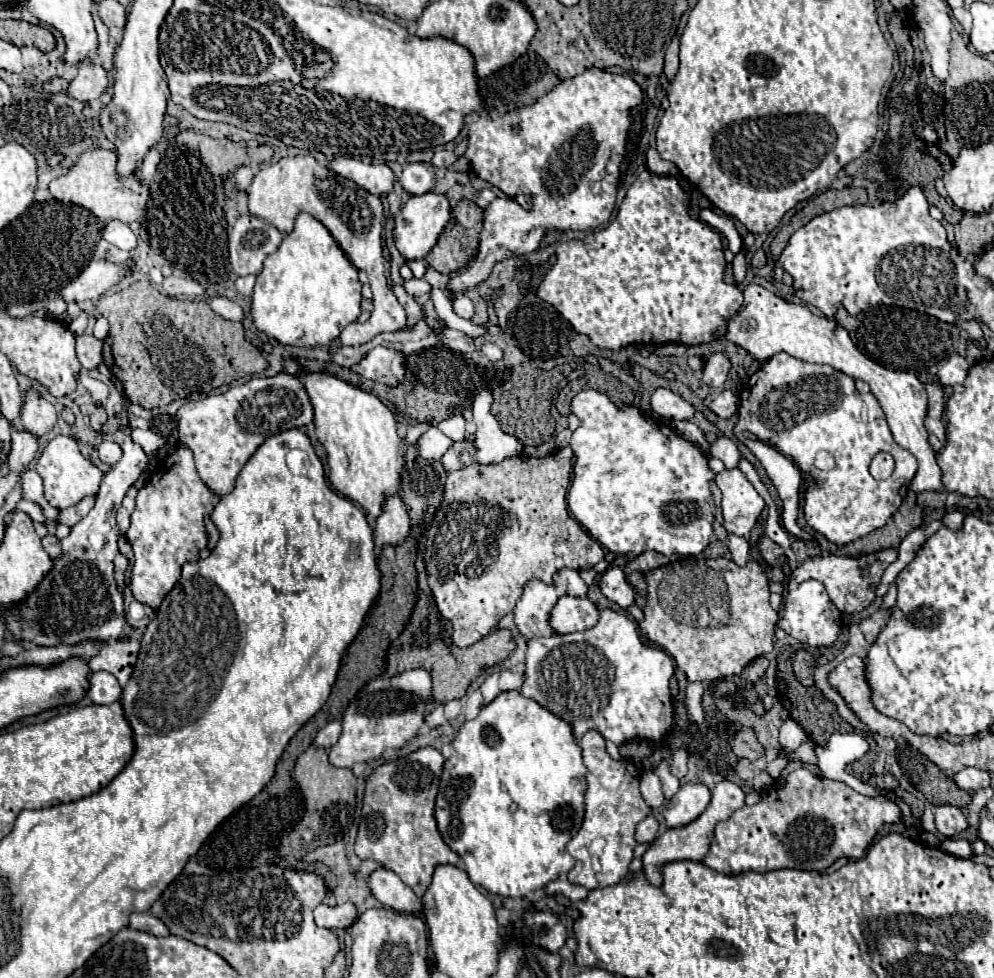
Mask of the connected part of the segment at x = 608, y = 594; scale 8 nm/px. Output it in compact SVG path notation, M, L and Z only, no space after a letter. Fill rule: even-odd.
M609 568L603 572L599 588L607 600L615 602L621 608L629 608L635 602L635 590L625 582L625 572L621 568Z

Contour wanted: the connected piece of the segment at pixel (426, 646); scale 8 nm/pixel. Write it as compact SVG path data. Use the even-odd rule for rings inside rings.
M417 550L417 558L415 558L415 568L417 568L417 602L415 608L411 612L409 622L405 624L403 632L390 645L386 655L386 673L389 676L395 676L403 670L413 670L413 668L425 668L431 674L433 680L433 692L437 692L437 702L439 704L447 704L451 700L463 698L469 684L491 664L485 662L487 654L493 654L497 650L497 664L501 660L507 658L509 650L515 650L515 642L509 630L495 630L493 634L485 636L483 640L479 640L479 644L467 646L467 648L457 648L451 644L451 624L447 620L443 620L443 616L437 612L435 604L433 604L433 596L431 590L427 586L427 574L425 574L425 566L423 566L423 558L421 552Z

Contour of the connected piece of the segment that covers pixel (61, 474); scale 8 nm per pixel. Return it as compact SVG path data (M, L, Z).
M57 436L53 438L45 450L41 452L37 464L35 464L37 474L43 478L43 486L45 486L45 498L51 506L55 508L69 508L73 504L77 504L79 500L83 500L89 494L97 494L99 492L99 484L103 480L103 472L93 466L87 458L83 458L83 454L79 452L77 440L73 436Z

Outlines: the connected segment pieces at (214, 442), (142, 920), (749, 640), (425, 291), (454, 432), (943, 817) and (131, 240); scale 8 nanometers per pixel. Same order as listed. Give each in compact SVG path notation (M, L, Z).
M279 372L271 378L251 378L225 394L183 404L177 412L179 442L189 446L201 480L219 496L233 490L235 478L255 450L273 434L313 422L313 406L299 376Z
M139 912L139 914L133 914L129 918L129 926L135 928L135 930L143 930L143 932L149 932L153 936L169 936L169 930L167 926L155 918L151 912Z
M691 556L655 568L645 576L645 582L647 604L645 620L639 624L641 632L649 642L671 654L677 668L691 680L685 690L687 718L701 724L705 714L699 708L699 700L707 684L721 676L739 676L751 660L773 650L779 614L769 606L767 576L755 560L741 568L725 558L705 560Z
M411 278L411 280L405 280L405 290L409 296L413 296L413 300L417 304L425 304L429 300L429 292L431 292L431 284L427 284L425 280L419 280L419 278Z
M453 406L451 408L451 416L435 424L443 434L453 438L455 442L461 442L465 438L465 418L463 418L461 410L463 410L461 406Z
M941 804L935 808L935 824L943 836L957 836L967 828L967 818L961 808Z
M111 220L103 230L103 238L121 250L133 250L137 246L137 236L129 228L129 224L121 220Z

